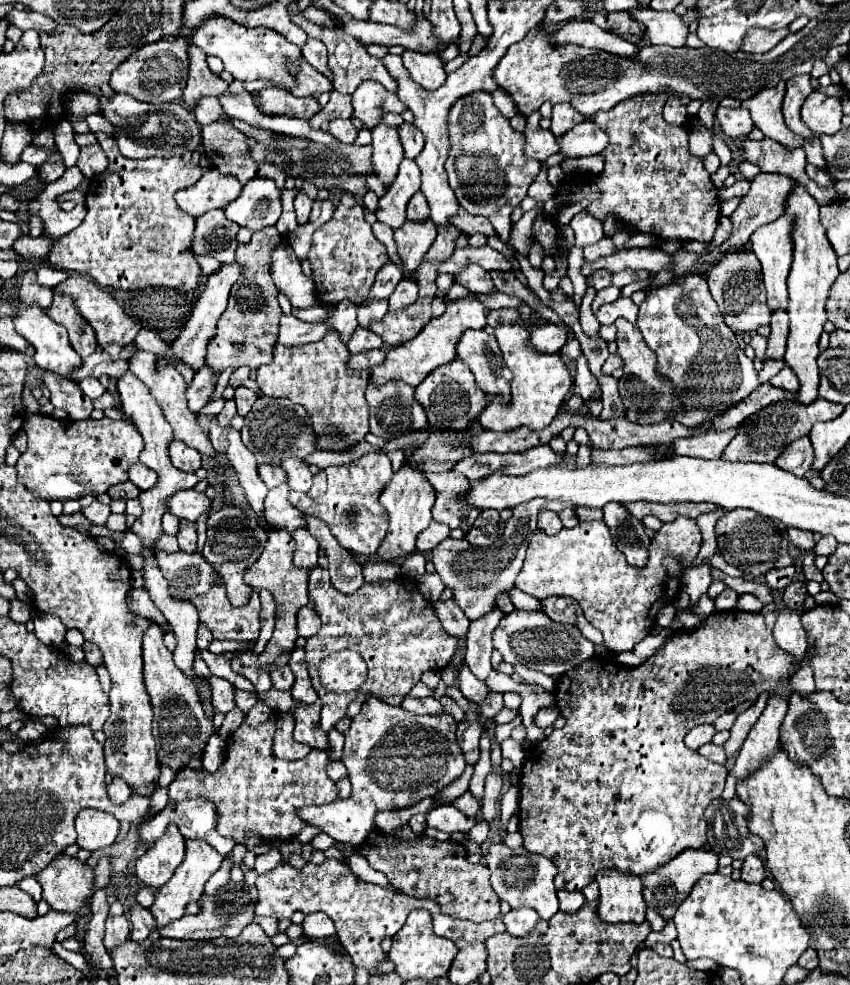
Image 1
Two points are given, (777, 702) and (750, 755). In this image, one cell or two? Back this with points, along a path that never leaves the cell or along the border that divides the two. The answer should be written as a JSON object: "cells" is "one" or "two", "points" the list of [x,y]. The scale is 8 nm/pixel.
{"cells":"one","points":[[775,719]]}

